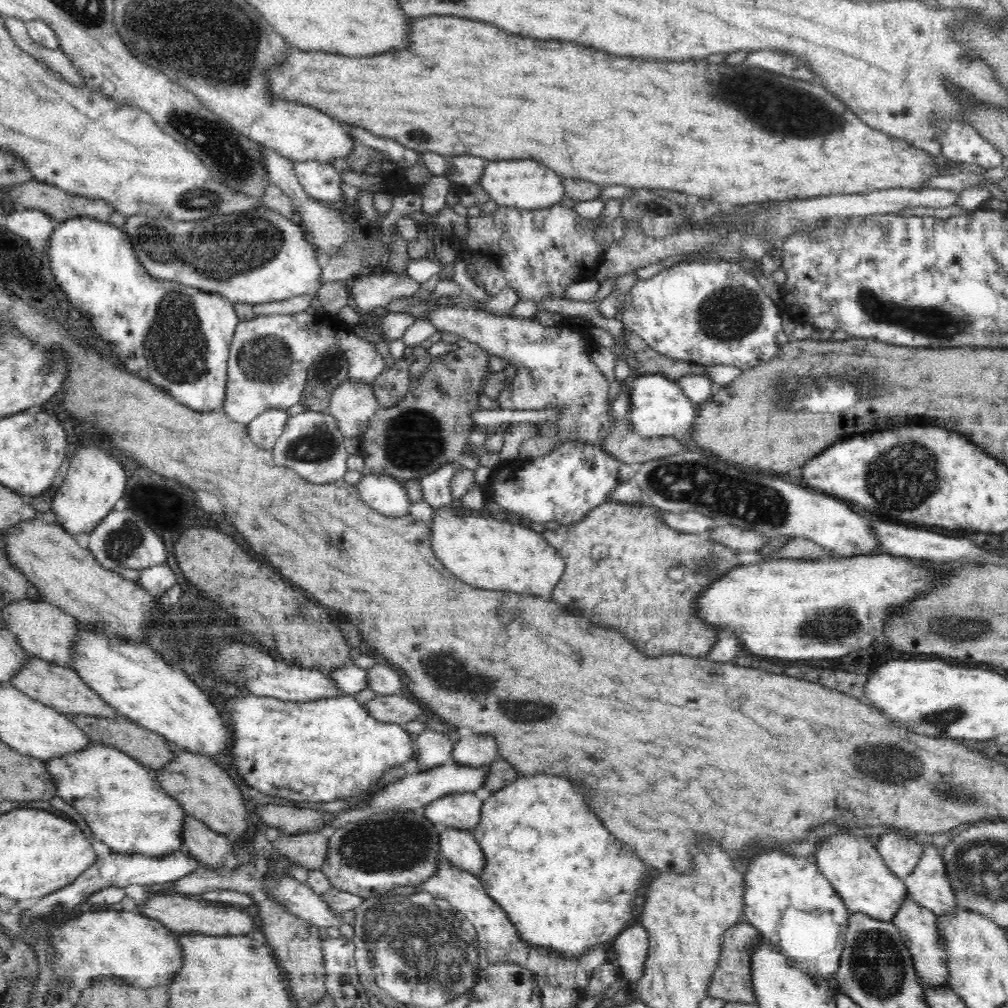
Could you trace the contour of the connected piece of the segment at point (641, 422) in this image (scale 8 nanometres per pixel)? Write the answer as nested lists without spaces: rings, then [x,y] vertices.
[[[661,374],[637,376],[630,384],[628,421],[631,428],[644,438],[681,436],[692,430],[697,415],[697,406],[682,392],[677,381]]]

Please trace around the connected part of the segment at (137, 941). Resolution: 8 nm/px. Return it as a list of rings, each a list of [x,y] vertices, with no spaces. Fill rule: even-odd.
[[[115,908],[101,911],[88,911],[73,918],[67,916],[65,922],[52,927],[47,934],[55,951],[53,953],[53,971],[65,986],[84,990],[90,986],[94,976],[114,975],[128,984],[136,984],[140,988],[152,988],[158,984],[168,984],[183,965],[181,946],[177,934],[171,932],[157,920],[152,920],[141,913],[132,911],[116,911]]]

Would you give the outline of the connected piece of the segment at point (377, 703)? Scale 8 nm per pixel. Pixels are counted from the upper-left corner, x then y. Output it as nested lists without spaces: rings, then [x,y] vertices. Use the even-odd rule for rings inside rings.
[[[376,695],[366,707],[376,720],[400,725],[416,720],[420,714],[427,714],[422,704],[404,695]]]

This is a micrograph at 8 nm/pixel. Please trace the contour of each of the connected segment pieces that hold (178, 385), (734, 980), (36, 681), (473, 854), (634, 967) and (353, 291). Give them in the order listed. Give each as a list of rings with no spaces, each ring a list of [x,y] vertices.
[[[76,217],[57,222],[49,236],[47,254],[62,292],[88,316],[94,330],[112,346],[130,372],[156,384],[191,410],[211,414],[223,410],[230,344],[240,321],[226,298],[218,293],[208,294],[176,282],[154,279],[140,264],[123,229],[98,219]]]
[[[744,921],[731,926],[725,932],[717,967],[709,982],[708,997],[724,1001],[756,1003],[756,997],[752,988],[751,954],[753,944],[761,940],[762,934],[759,930],[756,930],[750,923]]]
[[[29,655],[23,667],[11,678],[11,685],[38,700],[50,708],[65,715],[83,714],[116,719],[120,714],[110,706],[97,692],[94,692],[72,668],[50,663]]]
[[[448,828],[439,833],[440,854],[452,865],[476,876],[485,867],[485,858],[473,831]]]
[[[644,926],[626,927],[614,940],[614,956],[622,981],[637,981],[644,974],[648,958],[649,936]]]
[[[378,270],[372,276],[359,276],[349,282],[350,295],[361,313],[375,315],[392,300],[416,296],[421,284],[406,275]]]

